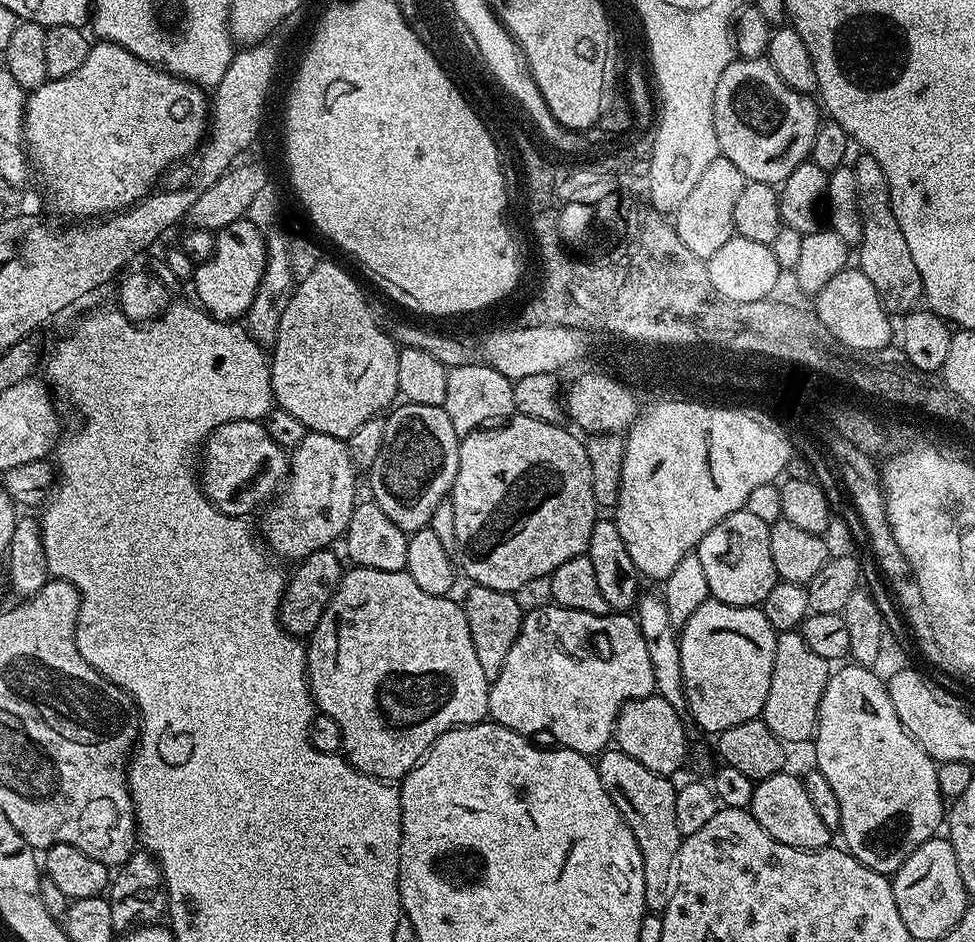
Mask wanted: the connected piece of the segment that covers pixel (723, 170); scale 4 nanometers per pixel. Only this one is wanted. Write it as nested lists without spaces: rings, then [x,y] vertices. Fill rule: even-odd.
[[[716,156],[710,166],[706,166],[702,178],[694,185],[694,190],[686,194],[686,199],[676,207],[674,213],[674,227],[678,238],[682,238],[682,246],[690,250],[690,254],[698,254],[698,258],[708,261],[712,255],[734,235],[734,206],[742,195],[745,183],[742,170],[730,162],[730,158]]]

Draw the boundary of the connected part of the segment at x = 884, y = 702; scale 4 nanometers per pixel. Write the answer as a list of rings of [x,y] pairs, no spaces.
[[[855,662],[840,667],[844,666],[829,675],[822,694],[814,737],[815,767],[822,778],[834,786],[834,798],[838,798],[838,810],[842,810],[838,832],[844,835],[843,847],[870,870],[895,874],[902,862],[906,862],[922,842],[937,835],[945,823],[946,801],[938,790],[938,764],[914,742],[902,722],[898,722],[887,683],[877,677],[871,667]]]

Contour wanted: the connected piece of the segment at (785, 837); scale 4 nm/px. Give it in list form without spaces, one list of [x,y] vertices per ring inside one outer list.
[[[785,770],[774,774],[765,780],[755,781],[752,805],[750,807],[753,818],[778,842],[786,846],[801,848],[807,852],[815,852],[818,848],[829,847],[830,830],[822,818],[814,811],[810,802],[810,794],[806,794],[806,786],[799,775],[791,776],[791,771]]]

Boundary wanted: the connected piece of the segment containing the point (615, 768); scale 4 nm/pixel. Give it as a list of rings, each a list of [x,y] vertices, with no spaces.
[[[615,746],[601,752],[595,766],[598,778],[602,778],[602,786],[606,786],[606,794],[610,794],[614,806],[618,806],[622,818],[626,818],[626,826],[630,826],[638,842],[646,886],[644,907],[649,913],[662,914],[666,906],[670,906],[674,890],[678,890],[678,850],[682,837],[674,819],[677,785],[667,776],[646,770],[642,762],[630,758],[630,754],[621,752]]]

